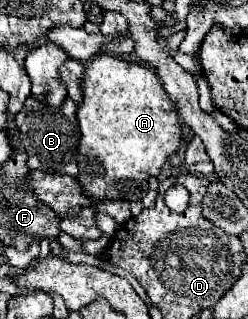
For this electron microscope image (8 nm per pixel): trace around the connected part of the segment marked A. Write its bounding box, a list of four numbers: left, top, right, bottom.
[76,53,182,201]

